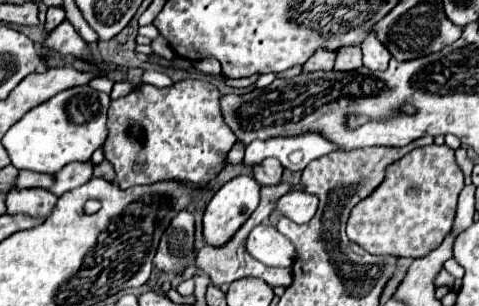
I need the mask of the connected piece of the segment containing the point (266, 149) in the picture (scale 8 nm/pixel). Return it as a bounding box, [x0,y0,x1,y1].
[244,133,336,171]

